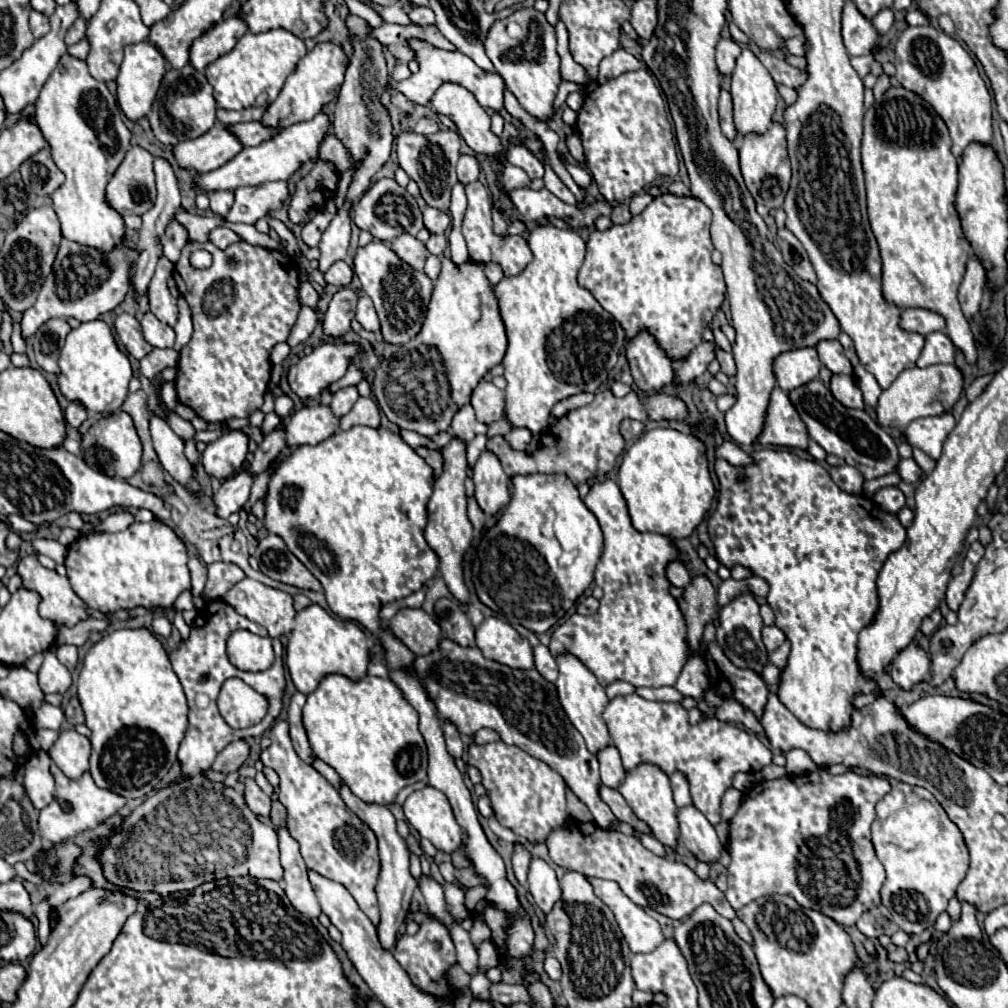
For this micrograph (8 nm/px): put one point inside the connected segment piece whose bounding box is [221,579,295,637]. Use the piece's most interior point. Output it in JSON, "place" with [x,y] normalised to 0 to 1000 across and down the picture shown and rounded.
{"place":[271,604]}

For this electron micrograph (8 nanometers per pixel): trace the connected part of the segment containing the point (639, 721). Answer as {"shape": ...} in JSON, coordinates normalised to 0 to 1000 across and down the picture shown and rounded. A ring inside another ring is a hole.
{"shape":[[[631,688],[616,689],[604,695],[598,705],[608,739],[614,743],[618,761],[624,765],[636,755],[656,761],[662,769],[670,763],[678,765],[686,775],[688,799],[707,816],[713,813],[713,797],[717,787],[725,781],[725,773],[733,765],[749,767],[765,759],[767,747],[759,741],[751,729],[735,725],[729,719],[715,717],[711,713],[697,715],[695,719],[682,719],[682,705],[674,697],[648,697]]]}

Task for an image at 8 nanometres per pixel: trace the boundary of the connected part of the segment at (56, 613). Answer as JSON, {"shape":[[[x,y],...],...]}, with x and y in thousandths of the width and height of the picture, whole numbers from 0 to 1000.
{"shape":[[[29,551],[19,557],[17,568],[23,572],[23,580],[41,590],[39,608],[55,620],[74,620],[86,614],[84,598],[74,590],[66,572],[61,572],[53,564],[45,564],[37,551]]]}

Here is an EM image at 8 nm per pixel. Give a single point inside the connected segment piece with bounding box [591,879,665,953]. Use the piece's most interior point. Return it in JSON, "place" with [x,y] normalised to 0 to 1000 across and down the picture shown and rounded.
{"place":[637,926]}

